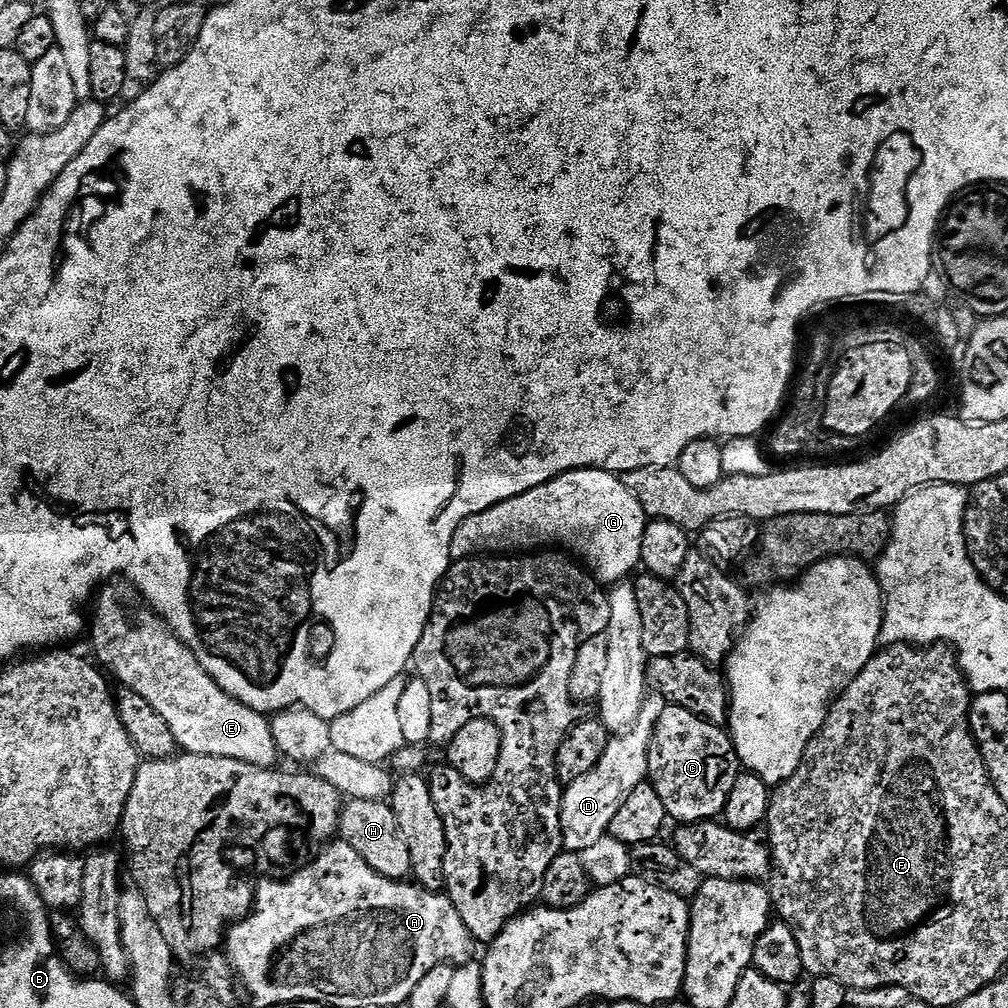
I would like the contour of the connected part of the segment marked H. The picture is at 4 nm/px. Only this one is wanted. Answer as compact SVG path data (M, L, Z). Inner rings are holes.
M349 799L340 809L338 836L347 842L374 871L391 876L394 880L407 881L412 876L410 846L398 826L391 803L382 800Z

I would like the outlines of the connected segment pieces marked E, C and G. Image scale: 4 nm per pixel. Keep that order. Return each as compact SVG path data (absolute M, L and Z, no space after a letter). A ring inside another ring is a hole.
M108 582L99 589L98 595L95 597L94 605L96 609L93 610L92 616L90 612L90 632L92 628L92 648L96 651L95 659L113 677L117 676L121 681L119 682L123 687L134 690L138 694L142 694L142 698L146 698L146 702L150 702L150 706L154 706L154 710L158 710L160 717L164 719L169 730L174 734L177 745L185 753L194 756L221 756L222 758L234 758L241 760L247 764L260 764L261 762L272 762L272 759L277 759L278 753L276 751L276 743L274 742L274 734L272 733L272 726L269 717L263 712L256 712L250 706L246 706L242 701L235 700L230 694L226 694L226 690L222 690L222 686L218 686L218 682L212 677L210 673L205 670L198 662L198 658L191 652L189 648L184 645L183 640L176 635L175 632L169 628L168 623L164 621L164 617L159 612L153 610L151 607L146 606L145 601L142 599L140 592L136 590L131 583L128 582Z
M672 706L669 707L669 709L669 712L661 714L660 721L656 724L656 740L654 736L654 759L650 764L651 783L658 790L658 794L667 806L669 817L671 817L673 821L676 820L676 822L679 822L680 824L698 824L702 820L715 821L717 817L725 811L725 808L730 802L731 792L734 790L735 784L738 782L739 776L742 773L742 761L740 755L736 750L735 744L732 743L731 735L729 735L721 725L711 724L709 720L703 720L702 717L694 715L693 712L686 710L685 708Z
M576 468L534 490L526 490L526 494L518 494L506 502L494 505L490 510L477 512L475 516L464 520L455 534L452 554L456 560L467 560L481 554L528 554L549 546L572 550L568 548L576 548L581 544L584 547L583 563L590 566L591 571L605 585L612 586L617 582L627 581L628 575L636 567L641 567L640 555L649 523L650 517L640 500L617 473L604 472L601 468Z

